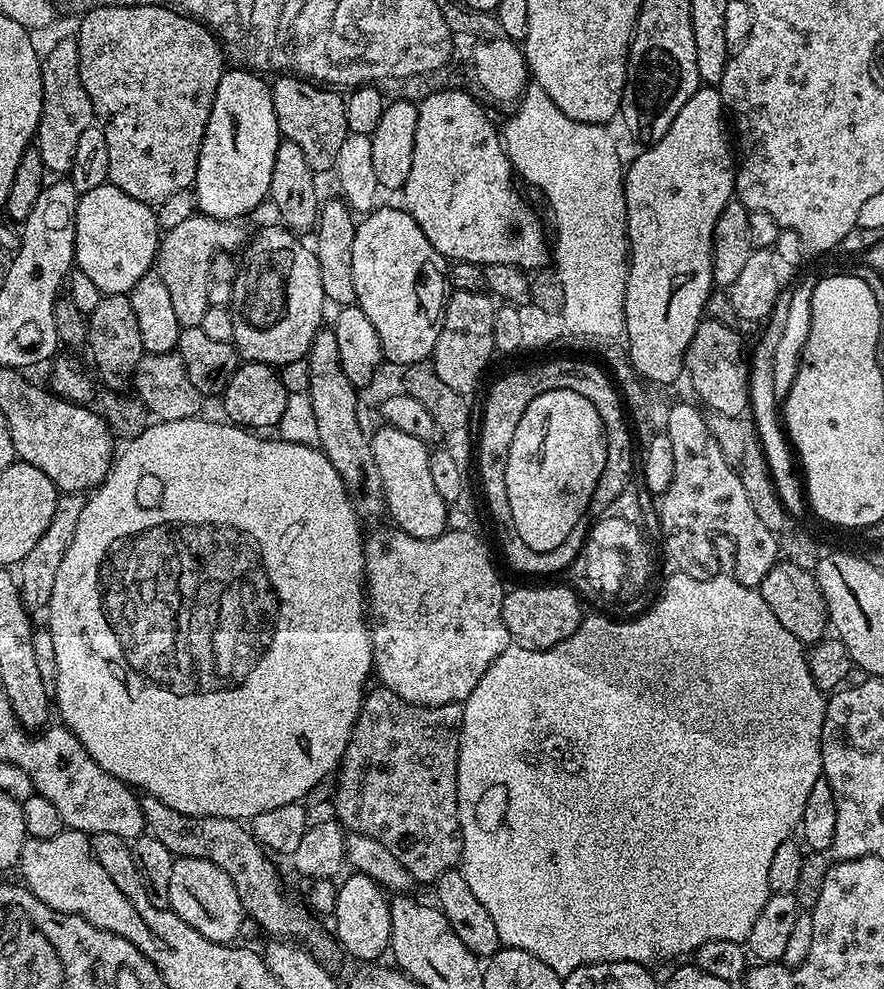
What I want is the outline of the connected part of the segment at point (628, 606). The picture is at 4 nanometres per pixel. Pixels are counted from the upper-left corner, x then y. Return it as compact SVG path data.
M604 518L588 529L588 538L584 541L581 552L567 568L567 583L571 585L581 601L593 604L595 611L612 618L635 618L645 611L657 599L658 581L661 579L660 564L656 561L658 544L626 518Z

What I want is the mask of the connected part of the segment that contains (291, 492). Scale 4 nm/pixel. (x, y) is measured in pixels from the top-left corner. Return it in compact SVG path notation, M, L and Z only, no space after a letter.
M193 418L193 419L190 419L190 420L161 420L161 421L159 421L159 422L152 422L152 423L149 423L149 424L148 424L148 426L147 426L147 428L145 428L145 429L144 429L144 430L142 430L142 432L141 432L141 433L140 433L140 434L138 434L138 436L137 436L137 437L134 437L134 438L132 438L132 439L129 439L129 440L128 440L128 441L127 441L127 443L125 443L125 444L124 444L124 445L123 445L123 446L125 446L125 448L124 448L124 453L122 453L122 454L121 454L121 456L120 456L120 453L119 453L119 455L117 455L117 456L116 456L116 457L115 457L115 460L114 460L114 463L113 463L113 465L112 465L112 467L111 467L111 468L109 468L109 469L108 469L108 475L107 475L107 476L105 476L105 478L104 478L104 480L103 480L103 481L102 481L102 483L101 483L101 484L100 484L100 486L99 486L99 488L97 488L97 489L95 489L95 491L93 491L93 492L92 492L92 493L91 493L91 495L89 495L89 496L88 496L88 497L87 497L87 499L85 499L85 501L84 501L84 509L83 509L83 510L82 510L82 518L78 518L78 530L74 530L74 542L70 542L70 550L66 550L66 558L62 558L62 566L58 566L58 579L56 579L56 581L55 581L55 582L54 582L54 594L50 594L50 602L49 602L49 603L48 603L48 607L47 607L47 611L48 611L48 613L47 613L47 615L48 615L48 614L49 614L49 616L48 616L48 632L49 632L49 634L50 634L50 635L52 635L52 636L49 636L49 637L50 637L50 643L52 643L52 645L53 645L53 646L54 646L54 654L55 654L55 655L56 655L56 683L55 683L55 685L54 685L54 708L55 708L55 711L56 711L56 708L57 708L57 710L58 710L58 711L60 711L60 716L61 716L61 718L62 718L62 719L64 719L64 720L61 720L61 721L62 721L62 724L63 724L63 727L66 727L66 728L68 728L68 729L70 729L70 731L72 731L72 733L73 733L73 734L74 734L74 735L76 735L76 737L77 737L77 738L78 738L78 742L82 742L82 746L86 746L86 750L87 750L87 751L88 751L88 753L89 753L89 754L90 754L90 758L91 758L91 759L92 759L92 760L93 760L93 761L94 761L94 762L98 762L98 766L102 766L102 770L106 770L106 774L110 774L110 775L111 775L111 776L113 776L113 777L114 777L114 778L118 778L118 779L119 779L119 780L120 780L120 781L122 781L122 783L123 783L123 784L126 784L126 785L128 785L128 787L129 787L129 788L131 788L131 789L133 789L133 790L139 790L139 791L140 791L140 792L141 792L141 793L144 793L144 794L147 794L147 795L149 795L149 796L153 796L153 797L154 797L154 798L158 798L158 802L166 802L166 806L170 806L170 810L178 810L178 814L190 814L190 815L191 815L191 816L221 816L221 817L222 817L222 818L230 818L230 819L231 819L231 820L238 820L238 821L241 821L241 822L248 822L248 821L251 821L251 819L252 819L252 817L253 817L253 816L257 816L257 815L258 815L258 814L262 814L262 810L274 810L274 809L275 809L275 808L276 808L276 807L277 807L277 806L286 806L286 805L287 805L287 804L298 804L298 803L301 803L301 801L303 801L303 800L304 800L304 799L305 799L305 798L304 798L304 797L303 797L303 796L304 796L304 795L306 795L306 794L307 794L307 792L312 792L312 791L314 791L314 790L315 790L315 788L316 788L316 787L318 787L318 786L319 786L319 784L320 784L320 783L322 783L322 782L323 782L323 780L324 780L324 779L326 779L326 778L327 778L327 776L328 776L328 775L330 775L330 774L331 774L331 772L332 772L332 775L333 775L333 773L335 773L335 772L336 772L336 771L337 771L337 769L339 769L339 767L340 767L340 759L341 759L341 758L343 758L343 757L344 757L344 751L345 751L345 750L346 750L346 746L347 746L347 745L348 745L348 743L349 743L349 742L350 742L350 738L351 738L351 737L352 737L352 727L354 727L354 725L356 725L356 719L357 719L357 718L358 718L358 714L359 714L359 713L360 713L360 706L361 706L361 704L363 704L363 702L364 702L364 697L365 697L365 695L366 695L366 687L365 687L365 688L364 688L364 683L366 683L366 682L367 682L367 680L368 680L368 676L369 676L369 680L370 680L370 677L371 677L371 676L372 676L372 675L373 675L373 672L374 672L374 669L373 669L373 667L372 667L372 643L371 643L371 642L370 642L370 634L369 634L369 633L368 633L368 622L367 622L367 619L366 619L366 588L365 588L365 585L364 585L364 583L365 583L365 579L364 579L364 541L365 541L365 537L364 537L364 536L363 536L363 535L362 535L362 532L361 532L361 536L360 536L360 527L362 527L362 521L361 521L361 519L360 519L360 517L359 517L359 516L357 516L357 515L356 515L356 511L355 511L355 510L354 510L354 506L353 506L353 505L352 505L352 498L351 498L351 496L349 496L349 495L348 495L348 491L347 491L347 490L346 490L346 486L345 486L345 485L344 485L344 483L343 483L343 482L342 482L342 478L340 478L340 477L339 477L339 476L338 476L338 470L334 470L334 466L330 466L330 458L326 458L326 454L325 454L325 453L324 453L324 452L322 452L322 451L320 451L320 449L319 449L319 447L315 447L315 448L311 448L311 447L310 447L310 446L302 446L302 445L301 445L301 444L298 444L298 443L296 443L296 442L286 442L286 441L285 441L285 440L281 440L281 439L279 439L279 438L273 438L273 440L263 440L263 438L262 438L262 437L260 437L260 436L263 436L263 435L260 435L260 434L257 434L257 433L256 433L256 432L255 432L255 431L252 431L252 430L249 430L249 429L246 429L246 428L241 428L241 427L240 427L240 425L239 425L239 424L233 424L233 423L231 423L231 422L223 422L223 423L224 423L224 424L215 424L215 422L214 422L214 421L212 421L212 420L204 420L204 419L205 419L205 418Z

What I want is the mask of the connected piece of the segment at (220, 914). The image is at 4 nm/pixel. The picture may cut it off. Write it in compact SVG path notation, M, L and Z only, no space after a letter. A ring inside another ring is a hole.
M206 858L173 859L170 870L170 898L168 907L186 926L194 926L202 938L210 942L226 944L239 937L239 927L246 913L238 898L238 890L234 890L234 882L230 882L230 874L218 870L214 862Z

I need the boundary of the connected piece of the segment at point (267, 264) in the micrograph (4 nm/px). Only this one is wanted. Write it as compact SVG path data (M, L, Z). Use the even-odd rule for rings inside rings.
M267 226L261 227L256 233L257 236L247 241L246 253L248 252L248 261L244 264L244 269L236 276L236 285L232 288L232 336L230 335L231 343L235 344L236 351L245 361L254 364L271 364L279 366L289 364L290 362L298 362L305 359L310 350L310 346L314 342L314 338L322 331L320 324L324 320L324 308L326 309L326 301L324 291L322 290L322 278L318 275L318 258L315 251L311 247L308 248L299 240L295 231L289 230L283 226Z

